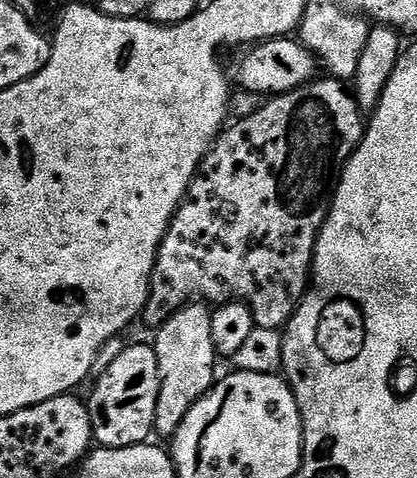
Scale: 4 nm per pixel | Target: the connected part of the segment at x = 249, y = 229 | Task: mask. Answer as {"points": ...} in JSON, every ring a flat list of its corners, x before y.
{"points":[[314,80,307,86,300,86,298,90,292,90,286,94,278,94,270,97,265,108,256,112,255,115,246,119,236,119,213,143,213,147,205,153,205,158,201,162,193,182,189,185,189,190,185,193,185,201,178,206,171,224,161,241,161,247,155,260,155,268,151,276,149,285,149,299,143,311,144,321,149,321,153,328,164,325,175,312,179,312,182,306,200,300,206,304,224,304,227,302,243,302,251,308,253,320,257,326,281,330,289,325,293,319,293,313,297,311,297,306,305,291,308,290,313,273,313,253,317,247,317,237,323,228,323,224,329,215,329,209,333,203,333,197,337,191,337,185,341,179,341,174,345,171,345,166,349,162,354,150,361,143,361,137,365,135,366,119,363,111,357,104,356,97,348,89,345,90,340,81,325,80,321,82]]}

